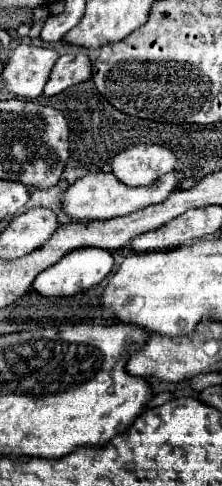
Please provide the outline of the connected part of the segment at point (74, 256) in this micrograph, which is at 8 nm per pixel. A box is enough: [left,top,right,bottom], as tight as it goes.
[34,247,114,297]

